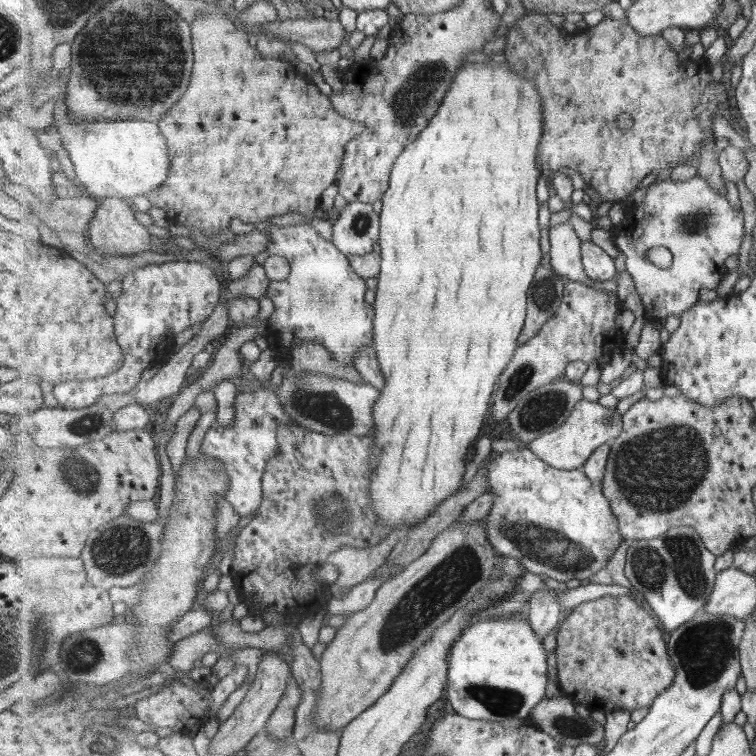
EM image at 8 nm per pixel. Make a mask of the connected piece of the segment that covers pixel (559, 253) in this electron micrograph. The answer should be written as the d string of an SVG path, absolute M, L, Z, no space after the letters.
M569 221L549 227L550 241L550 266L559 275L568 278L569 281L581 282L591 288L616 292L616 276L611 280L593 281L586 273L581 257L582 240L575 234L575 228Z

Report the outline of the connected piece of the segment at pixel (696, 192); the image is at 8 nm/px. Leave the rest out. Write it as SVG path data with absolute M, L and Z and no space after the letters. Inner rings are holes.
M698 175L685 181L674 181L670 178L653 181L648 186L641 203L638 206L627 205L625 209L624 219L610 229L610 234L618 249L626 256L626 270L633 278L648 320L665 319L669 316L681 318L683 313L700 302L703 288L715 290L721 284L721 280L728 274L727 259L739 254L739 248L743 245L745 216L741 207L733 210L725 194L719 194L711 186L711 182L707 182L707 178L701 178ZM656 246L664 246L672 254L672 263L669 268L659 268L647 260L649 250Z

